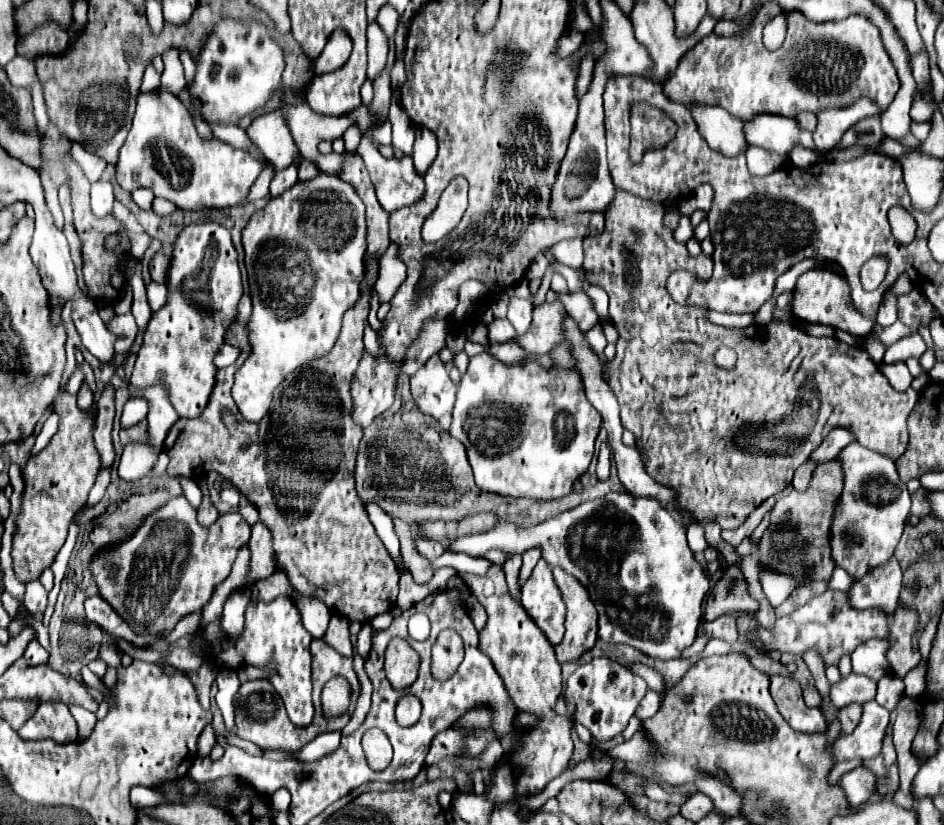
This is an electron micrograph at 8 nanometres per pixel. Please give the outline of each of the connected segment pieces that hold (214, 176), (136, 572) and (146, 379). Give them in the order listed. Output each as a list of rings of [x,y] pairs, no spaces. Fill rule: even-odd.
[[[159,88],[159,92],[141,92],[137,98],[133,126],[129,130],[125,144],[121,146],[119,160],[117,160],[117,182],[127,192],[131,192],[139,186],[151,188],[155,192],[155,196],[161,196],[185,210],[229,208],[229,206],[241,204],[243,198],[247,198],[249,188],[257,180],[261,168],[263,168],[263,162],[257,162],[245,150],[233,148],[233,146],[221,142],[219,138],[201,140],[187,106],[175,94],[169,94]]]
[[[181,494],[143,518],[141,528],[127,540],[97,550],[89,568],[99,586],[99,594],[121,614],[135,634],[161,634],[167,638],[181,618],[203,610],[217,584],[229,576],[239,548],[249,542],[249,534],[251,526],[241,514],[225,514],[211,526],[201,526],[195,508]],[[109,562],[121,562],[121,570],[113,580],[105,574]]]
[[[205,220],[187,224],[177,234],[167,270],[167,290],[167,304],[153,314],[145,330],[129,384],[137,388],[161,384],[181,418],[197,418],[209,404],[217,376],[213,358],[225,344],[243,296],[237,252],[225,226]],[[203,264],[209,264],[209,268],[203,268]]]

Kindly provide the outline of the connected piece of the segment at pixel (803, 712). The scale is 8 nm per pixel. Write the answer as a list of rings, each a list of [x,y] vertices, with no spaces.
[[[771,676],[771,696],[789,722],[789,726],[803,734],[823,734],[827,720],[819,708],[807,708],[803,701],[803,690],[794,679],[787,676]]]

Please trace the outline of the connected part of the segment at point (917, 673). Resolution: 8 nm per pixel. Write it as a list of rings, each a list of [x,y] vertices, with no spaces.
[[[919,666],[910,670],[903,678],[905,693],[912,698],[920,698],[927,692],[925,690],[925,676],[927,666]]]

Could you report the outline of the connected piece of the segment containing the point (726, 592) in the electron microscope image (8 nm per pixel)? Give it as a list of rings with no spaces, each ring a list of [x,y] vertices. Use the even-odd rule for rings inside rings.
[[[729,566],[729,570],[723,572],[723,576],[717,580],[715,588],[709,594],[703,618],[715,620],[721,614],[739,610],[755,612],[759,610],[759,602],[749,596],[747,580],[741,574],[741,570],[737,570],[737,566]]]

